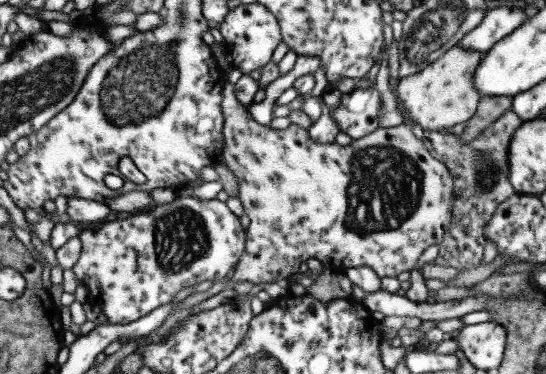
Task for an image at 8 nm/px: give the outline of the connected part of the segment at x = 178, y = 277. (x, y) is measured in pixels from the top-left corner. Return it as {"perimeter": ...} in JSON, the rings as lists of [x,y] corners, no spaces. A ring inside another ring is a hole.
{"perimeter":[[[188,193],[187,196],[178,194],[172,202],[136,212],[130,218],[81,227],[78,237],[81,254],[72,270],[87,287],[86,302],[98,306],[109,323],[124,325],[153,312],[157,306],[172,302],[173,296],[187,286],[225,278],[245,252],[246,230],[225,202],[216,198],[193,198]]]}

